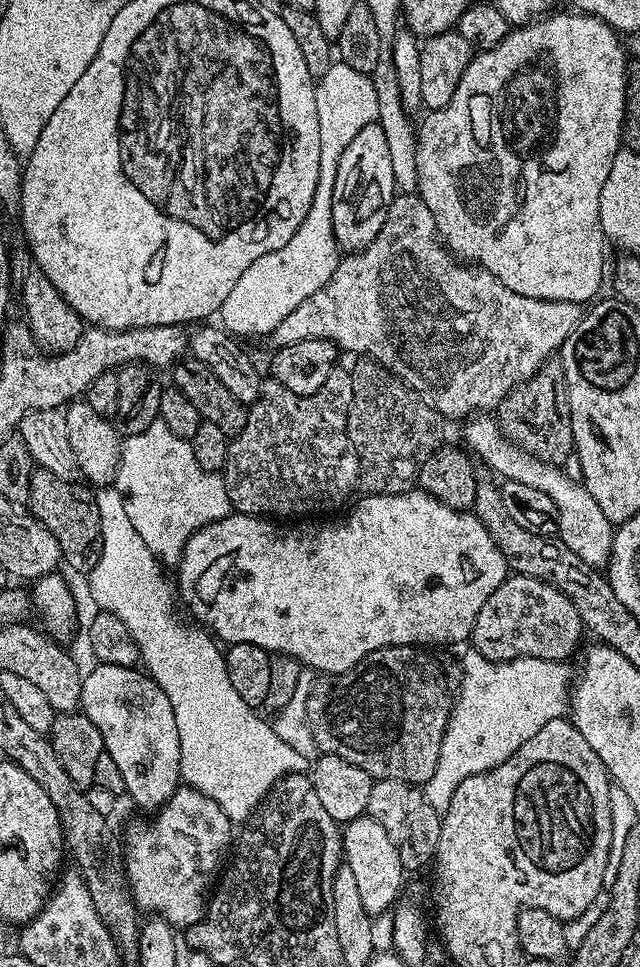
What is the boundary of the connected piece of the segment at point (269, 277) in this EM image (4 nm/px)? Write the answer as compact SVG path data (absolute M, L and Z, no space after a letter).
M333 62L315 81L316 101L318 102L318 134L322 134L322 158L318 170L318 186L314 190L314 202L302 218L302 226L294 230L294 238L270 254L262 254L246 274L238 278L234 290L226 302L222 302L218 313L219 323L225 332L236 338L244 336L271 337L278 322L290 314L301 302L306 302L314 290L322 290L330 282L330 274L339 266L342 259L341 249L334 238L332 225L332 199L334 198L334 178L338 174L338 162L342 150L350 146L350 141L362 126L377 123L378 94L374 91L374 82L367 72L354 70L342 62Z

